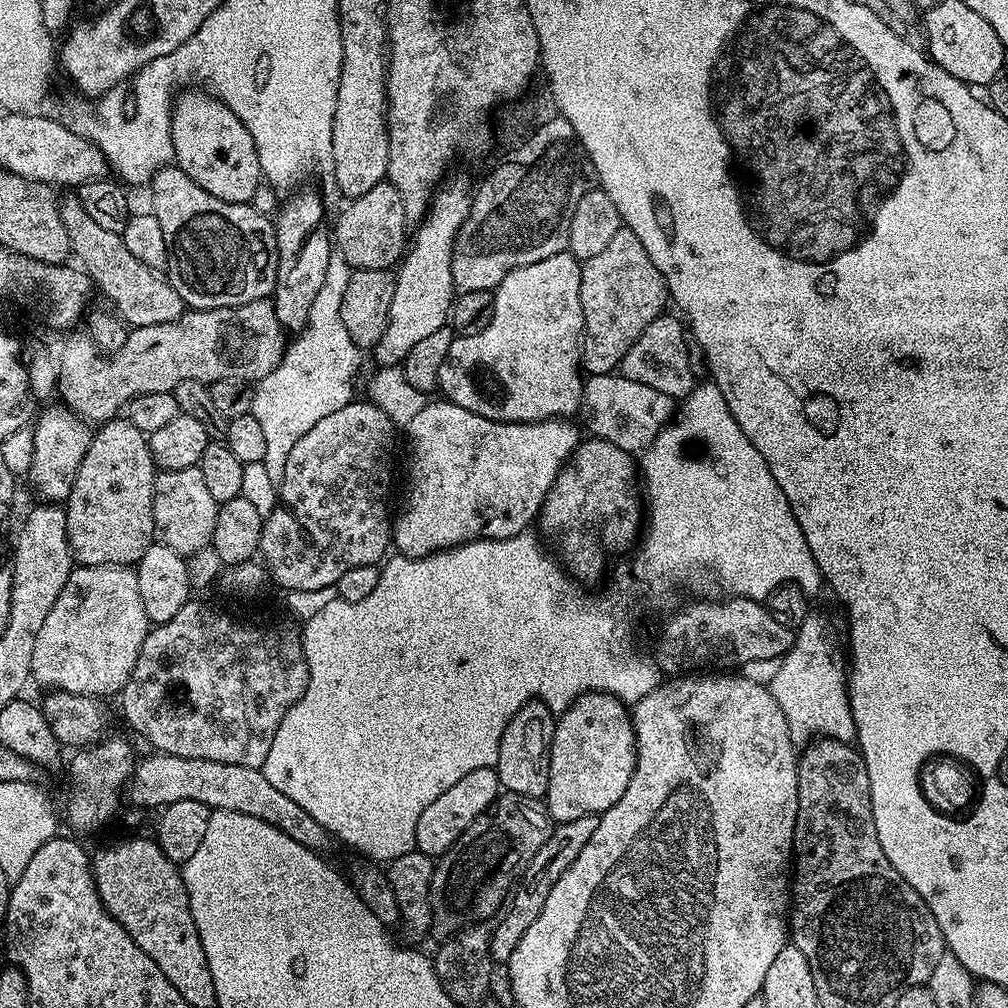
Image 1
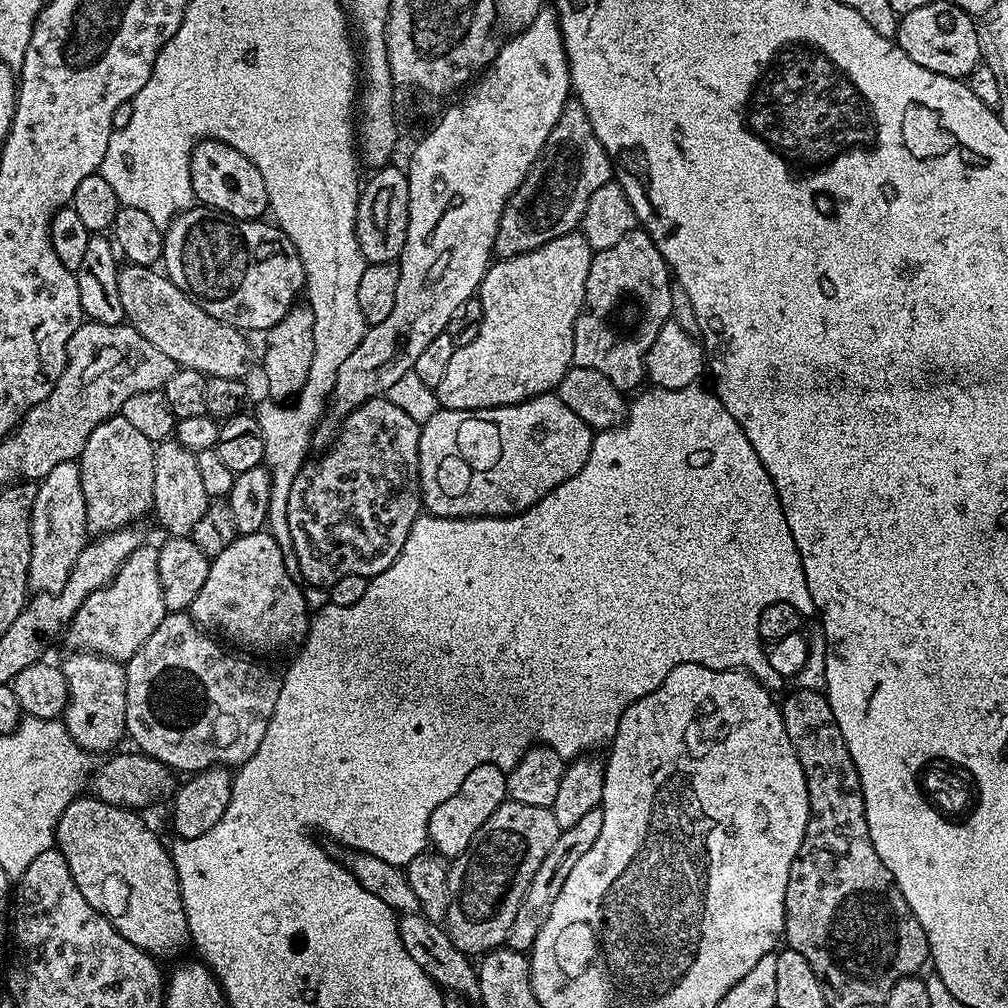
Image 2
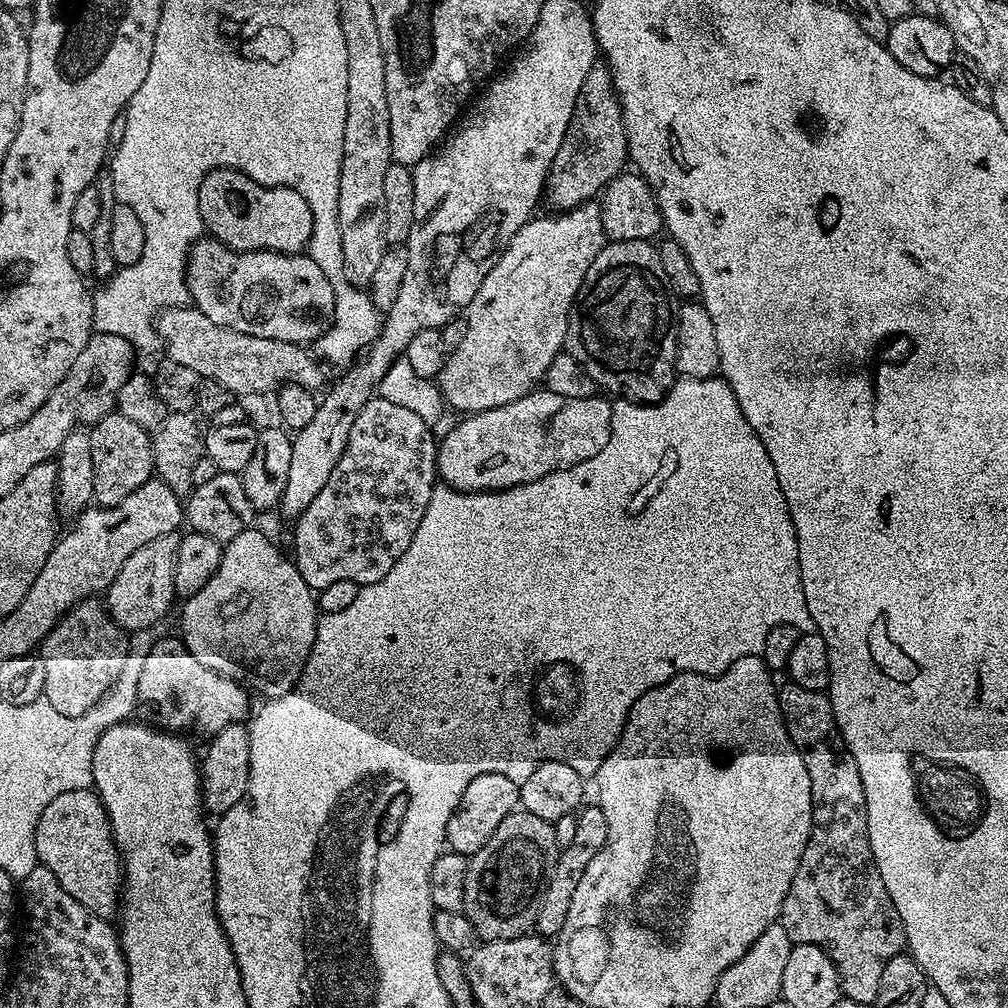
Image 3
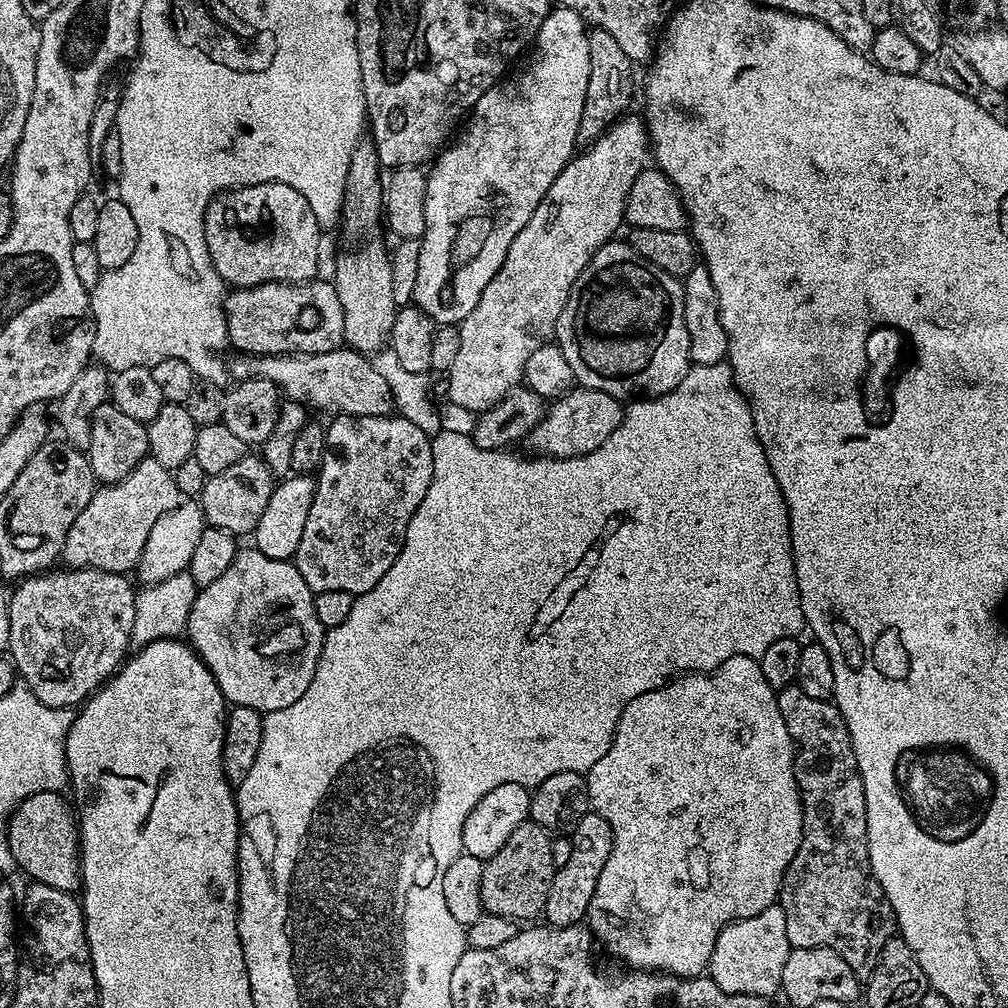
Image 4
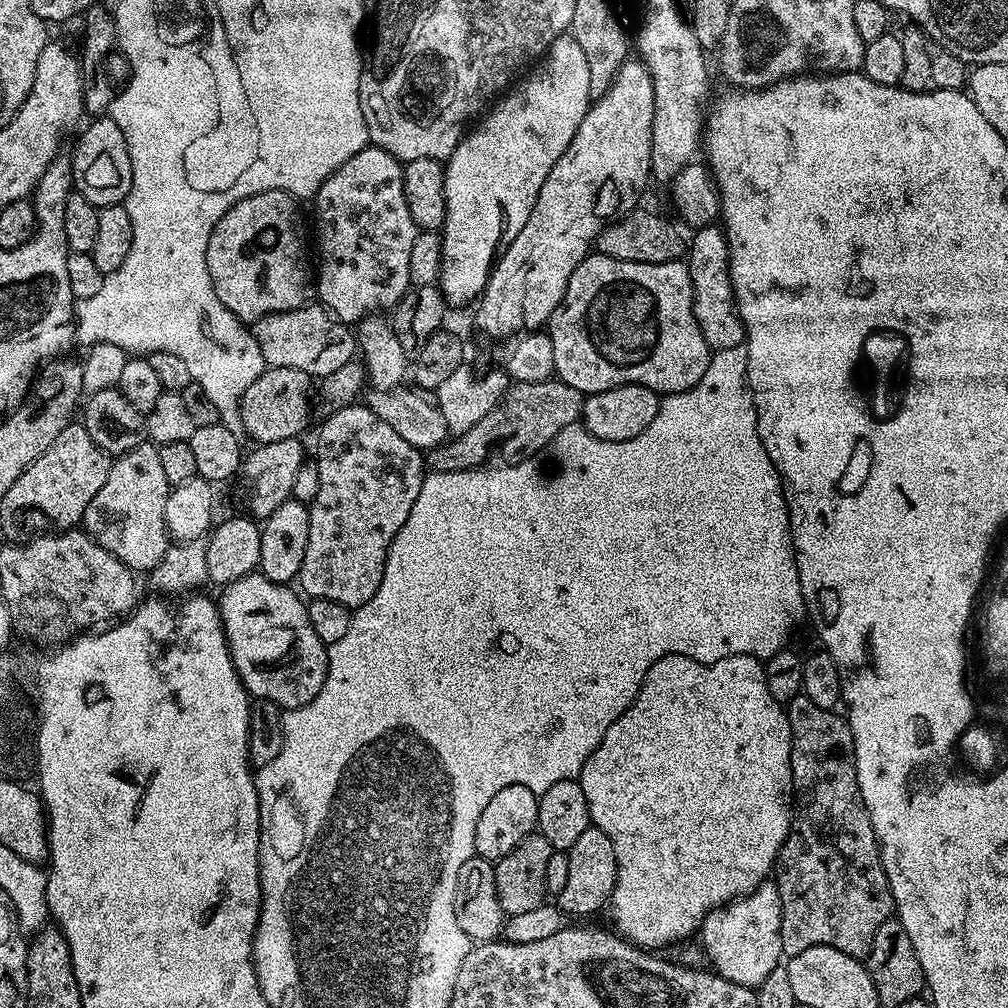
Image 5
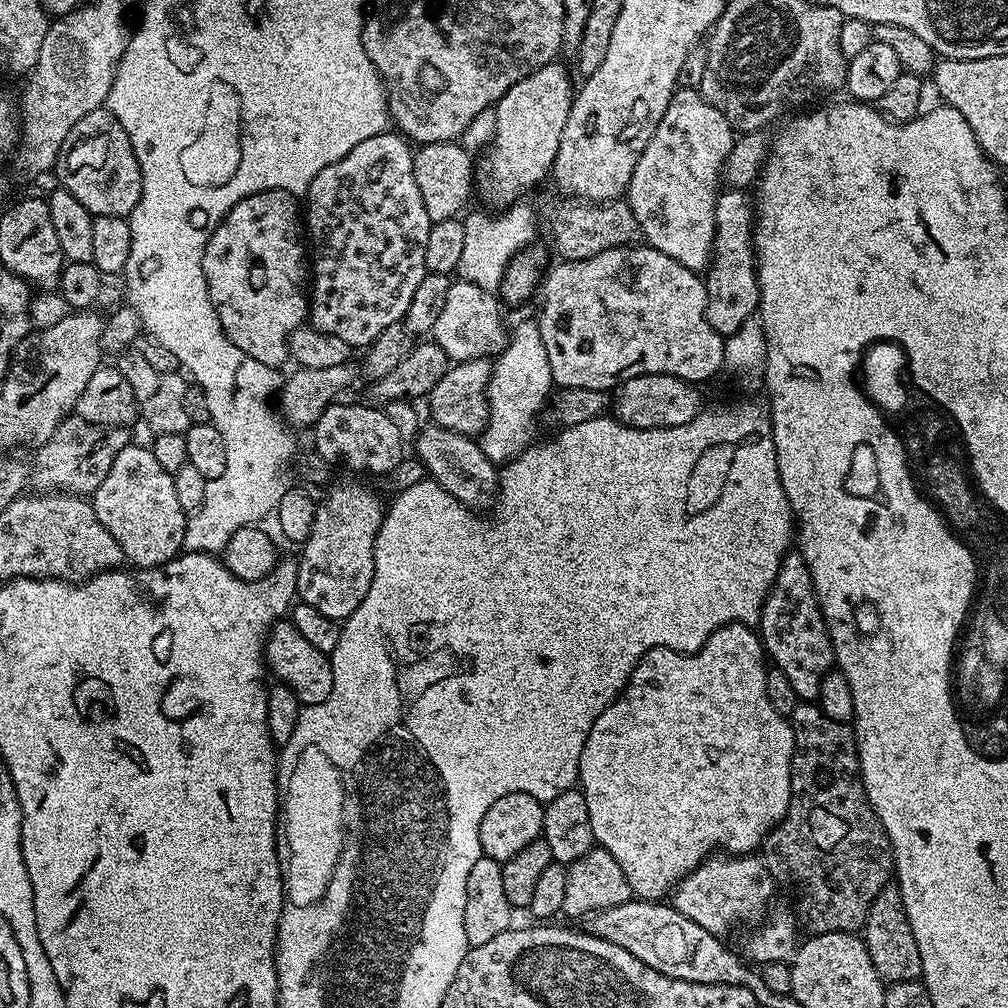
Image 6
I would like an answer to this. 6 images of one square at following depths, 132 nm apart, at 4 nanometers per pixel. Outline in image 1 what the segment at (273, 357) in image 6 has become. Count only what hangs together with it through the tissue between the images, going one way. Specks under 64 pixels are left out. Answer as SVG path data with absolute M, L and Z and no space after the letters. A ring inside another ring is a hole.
M184 90L175 97L172 109L172 141L174 142L174 160L181 170L206 194L214 194L214 198L222 198L222 202L246 204L255 201L256 191L262 185L260 159L254 146L254 138L250 138L250 130L216 96L201 90Z

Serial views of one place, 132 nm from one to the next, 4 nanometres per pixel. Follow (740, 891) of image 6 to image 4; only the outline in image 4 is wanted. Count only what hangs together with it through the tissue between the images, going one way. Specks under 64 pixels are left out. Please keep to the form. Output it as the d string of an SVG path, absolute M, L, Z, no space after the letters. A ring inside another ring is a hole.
M774 903L762 910L762 914L736 920L720 931L707 971L710 979L726 990L726 994L772 998L772 995L780 992L782 966L786 966L786 958L792 949L792 943L786 938L786 914L779 903Z

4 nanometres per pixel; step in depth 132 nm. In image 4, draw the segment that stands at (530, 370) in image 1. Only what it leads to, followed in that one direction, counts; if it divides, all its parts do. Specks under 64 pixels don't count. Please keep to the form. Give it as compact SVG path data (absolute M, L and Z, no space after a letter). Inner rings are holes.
M625 115L601 132L591 141L592 148L573 155L562 174L554 178L554 186L546 190L546 198L538 202L538 210L534 210L530 222L526 222L526 226L518 230L518 238L510 242L510 250L506 250L506 258L498 274L490 278L490 286L482 290L478 306L474 306L474 310L460 321L461 345L454 364L446 373L447 399L451 403L466 406L466 410L477 414L492 408L523 381L524 367L530 354L553 339L556 323L566 306L566 298L570 298L570 290L578 274L586 270L590 258L594 258L596 251L613 239L619 233L616 231L620 224L625 223L624 211L630 186L634 186L634 178L638 178L646 166L647 160L644 159L649 159L650 141L645 121L639 115L632 115Z

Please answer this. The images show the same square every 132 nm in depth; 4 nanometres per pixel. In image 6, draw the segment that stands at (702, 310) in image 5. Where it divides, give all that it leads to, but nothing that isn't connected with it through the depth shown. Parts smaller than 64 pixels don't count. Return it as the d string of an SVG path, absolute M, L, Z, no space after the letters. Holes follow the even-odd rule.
M728 188L716 197L714 212L716 233L712 243L712 263L706 269L706 322L719 336L733 336L748 320L757 315L760 306L760 283L756 277L754 243L754 200L747 191Z

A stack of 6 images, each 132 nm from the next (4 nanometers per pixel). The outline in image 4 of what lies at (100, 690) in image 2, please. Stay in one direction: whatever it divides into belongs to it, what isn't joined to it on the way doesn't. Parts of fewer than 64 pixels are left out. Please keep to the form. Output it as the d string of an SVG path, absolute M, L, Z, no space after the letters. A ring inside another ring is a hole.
M67 566L61 567L61 569L61 572L49 570L35 576L25 576L23 580L19 581L11 589L8 598L10 638L8 639L7 655L10 657L12 663L15 664L19 679L36 695L38 702L42 702L51 708L75 709L77 706L83 705L84 701L111 677L112 673L124 663L126 657L129 655L132 631L134 630L137 589L135 587L132 588L127 575L119 572L107 572L101 568L70 568Z

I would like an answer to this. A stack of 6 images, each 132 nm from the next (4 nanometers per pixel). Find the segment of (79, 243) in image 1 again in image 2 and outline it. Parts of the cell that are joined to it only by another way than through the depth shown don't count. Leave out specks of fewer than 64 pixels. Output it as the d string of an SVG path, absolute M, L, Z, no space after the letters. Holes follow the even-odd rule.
M125 263L118 274L118 294L122 297L122 310L127 323L136 328L138 334L150 342L150 346L158 346L158 350L179 367L193 368L207 377L247 377L248 359L252 356L248 349L249 337L233 324L206 314L206 310L202 310L202 306L198 306L198 302L190 299L185 292L178 290L178 286L174 286L163 271Z

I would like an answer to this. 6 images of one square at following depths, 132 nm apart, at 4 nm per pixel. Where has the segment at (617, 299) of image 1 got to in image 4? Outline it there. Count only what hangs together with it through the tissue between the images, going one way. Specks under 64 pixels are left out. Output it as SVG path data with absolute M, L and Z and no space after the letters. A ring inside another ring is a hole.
M620 238L602 245L594 258L590 258L586 270L578 274L556 323L554 340L562 354L566 354L566 362L570 362L570 370L574 370L577 385L602 390L617 398L665 396L686 378L693 365L690 334L686 334L683 283L642 258L631 243L624 241L623 244Z

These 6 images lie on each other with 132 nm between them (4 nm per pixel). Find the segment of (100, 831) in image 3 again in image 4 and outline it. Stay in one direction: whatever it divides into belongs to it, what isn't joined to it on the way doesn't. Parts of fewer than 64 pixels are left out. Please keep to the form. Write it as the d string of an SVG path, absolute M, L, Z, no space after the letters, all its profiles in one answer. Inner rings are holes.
M60 792L30 794L12 812L8 820L8 845L19 871L24 871L29 881L54 886L54 890L79 893L80 829L73 805L63 800Z

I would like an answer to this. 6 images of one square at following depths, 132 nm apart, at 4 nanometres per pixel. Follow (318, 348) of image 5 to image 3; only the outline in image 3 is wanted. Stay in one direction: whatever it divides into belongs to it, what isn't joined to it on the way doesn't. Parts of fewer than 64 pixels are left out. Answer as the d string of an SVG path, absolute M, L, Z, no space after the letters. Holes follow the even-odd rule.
M201 238L188 251L186 279L191 303L199 312L206 314L206 318L210 318L210 322L218 322L218 326L226 326L230 330L238 330L242 334L254 334L254 338L274 338L278 342L308 346L311 345L311 340L312 343L319 341L320 337L324 335L324 331L332 325L332 319L334 318L334 286L330 286L330 278L326 278L326 274L322 274L318 262L314 262L307 254L294 252L236 252L232 248L228 248L220 240Z

